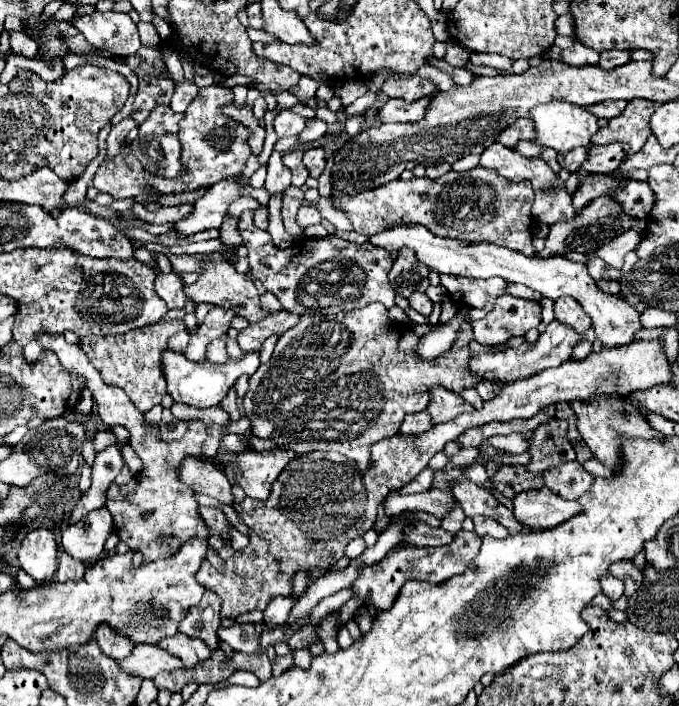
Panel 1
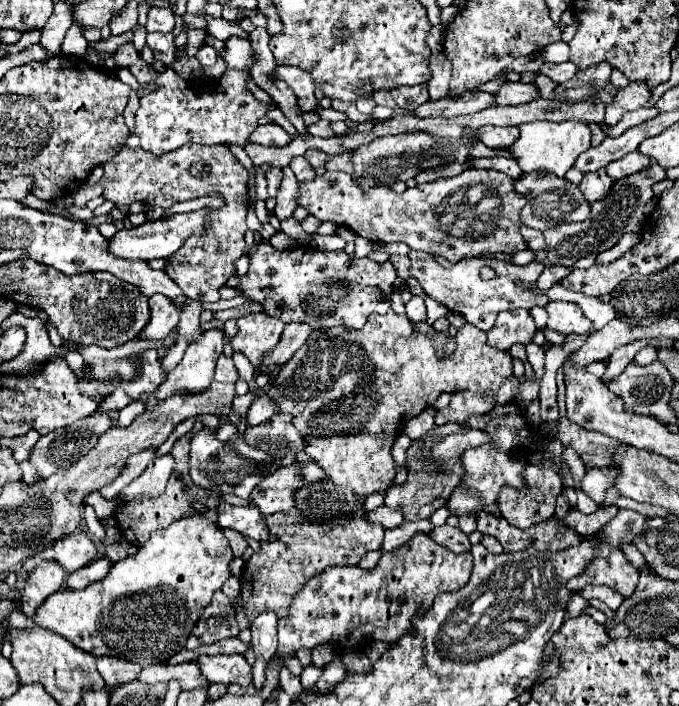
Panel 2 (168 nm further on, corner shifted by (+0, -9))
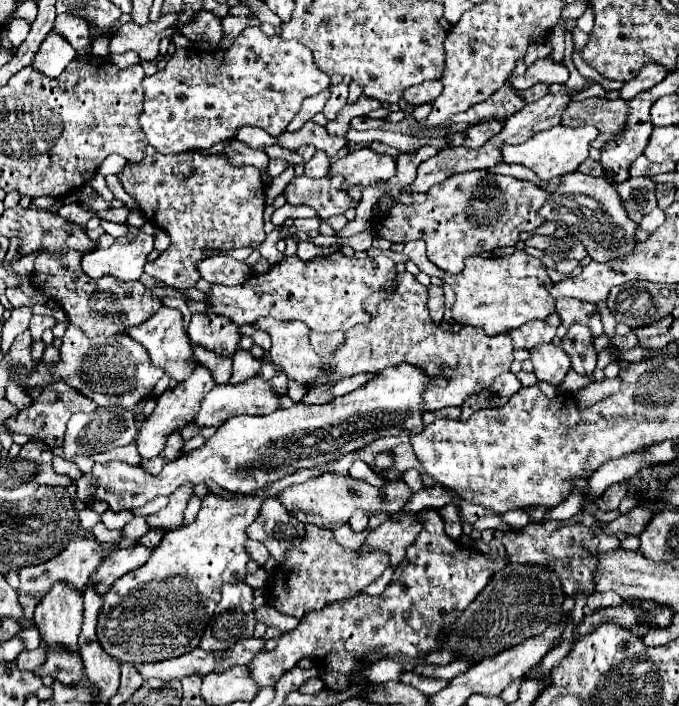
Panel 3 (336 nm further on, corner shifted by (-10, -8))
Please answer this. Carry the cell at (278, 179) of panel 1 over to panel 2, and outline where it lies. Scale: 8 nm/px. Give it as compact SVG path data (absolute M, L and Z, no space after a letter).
M261 166L267 174L267 184L269 184L269 196L275 196L277 190L279 190L279 184L281 184L281 178L283 178L283 172L281 168L271 168L271 166Z

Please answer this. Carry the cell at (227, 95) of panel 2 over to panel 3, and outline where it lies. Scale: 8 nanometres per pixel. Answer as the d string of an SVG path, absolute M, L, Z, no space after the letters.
M249 27L225 51L209 53L177 47L165 71L143 79L145 105L141 127L159 153L209 149L219 141L235 137L243 125L281 135L299 113L303 99L327 87L329 77L315 67L307 47L299 41L285 41L279 35L269 37L259 27Z

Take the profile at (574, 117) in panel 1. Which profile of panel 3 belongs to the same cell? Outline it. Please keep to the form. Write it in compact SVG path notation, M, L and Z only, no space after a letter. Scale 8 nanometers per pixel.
M555 125L537 135L541 135L541 137L533 137L521 145L503 145L503 161L519 163L519 165L531 169L541 181L549 181L557 175L577 171L577 167L589 157L589 145L591 145L591 139L597 137L597 129L591 125L583 125L583 127L575 127L575 129Z

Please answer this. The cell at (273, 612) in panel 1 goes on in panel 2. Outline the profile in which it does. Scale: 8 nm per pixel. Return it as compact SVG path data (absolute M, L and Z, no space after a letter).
M273 612L259 614L251 624L251 634L251 646L257 656L257 662L253 664L253 682L259 690L265 680L265 664L277 652L277 616Z

